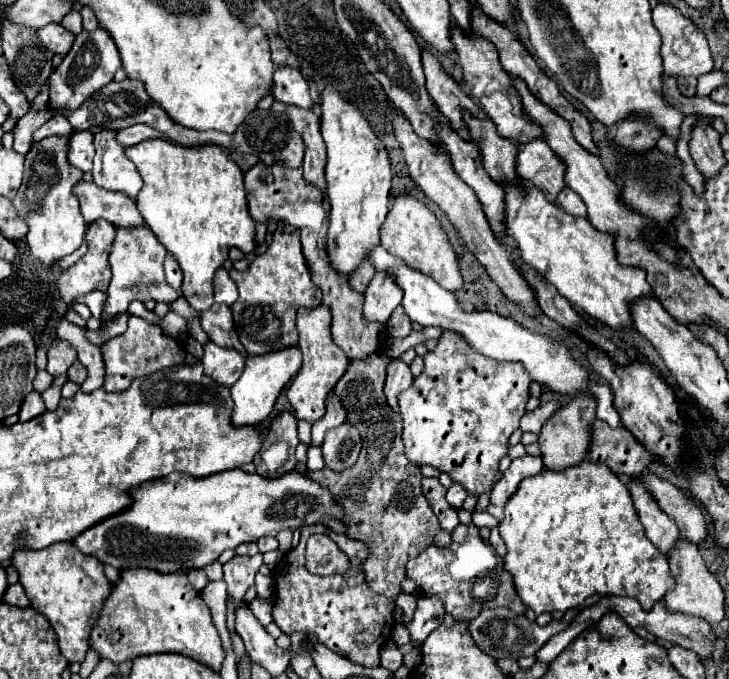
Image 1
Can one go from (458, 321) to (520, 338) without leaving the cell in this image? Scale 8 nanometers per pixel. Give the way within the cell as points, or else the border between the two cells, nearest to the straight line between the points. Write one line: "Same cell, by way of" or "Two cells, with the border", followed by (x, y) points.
Same cell, by way of (491, 341)

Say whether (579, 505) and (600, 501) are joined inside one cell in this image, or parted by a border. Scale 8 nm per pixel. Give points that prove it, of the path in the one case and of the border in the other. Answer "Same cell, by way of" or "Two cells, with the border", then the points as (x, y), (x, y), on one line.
Same cell, by way of (589, 500)

